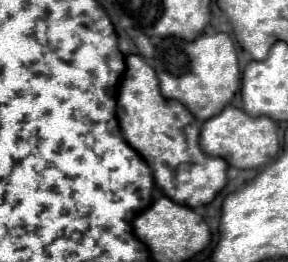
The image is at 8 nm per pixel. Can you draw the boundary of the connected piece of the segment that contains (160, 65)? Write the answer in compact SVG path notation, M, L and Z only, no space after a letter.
M223 32L201 34L191 42L185 42L175 36L163 38L157 44L157 52L149 60L149 64L157 72L161 94L165 98L183 102L189 108L189 112L201 122L219 114L219 110L223 110L223 106L231 102L241 84L241 72L233 40L229 34Z

